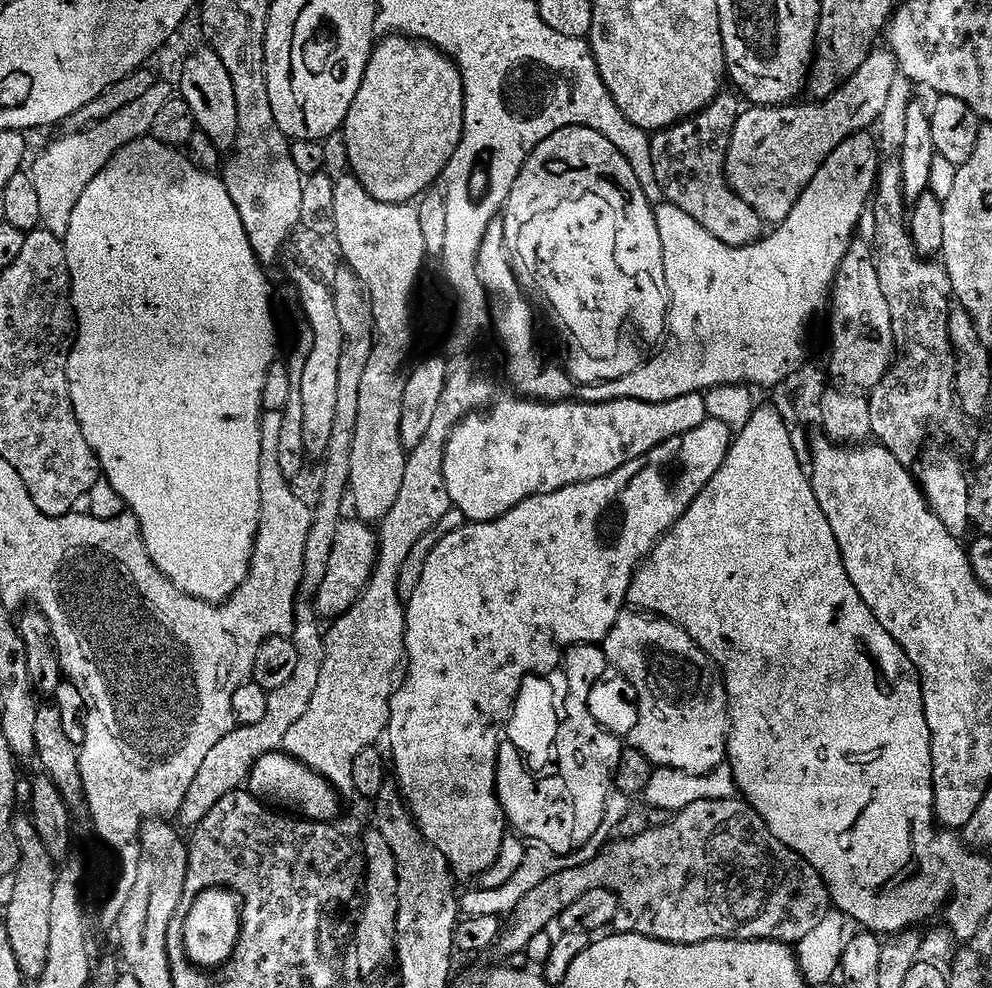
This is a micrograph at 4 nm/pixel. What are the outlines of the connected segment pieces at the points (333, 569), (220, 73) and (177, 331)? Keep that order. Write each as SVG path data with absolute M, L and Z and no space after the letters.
M359 518L341 519L338 534L334 534L334 550L330 554L330 566L326 578L314 594L314 607L321 617L335 618L349 612L368 588L372 573L376 570L376 555L380 542L371 523Z
M201 46L185 58L180 68L178 92L186 106L190 106L197 129L204 132L221 153L231 153L238 138L238 102L234 102L234 82L230 82L230 74L226 74L226 66L222 66L222 58L218 58L214 49Z
M155 138L135 140L133 144L127 144L115 158L82 190L82 198L78 198L78 206L74 206L74 214L70 214L70 230L66 230L63 236L64 249L66 250L66 262L68 273L72 283L72 310L74 313L74 343L71 352L68 353L68 389L74 406L74 414L80 423L80 429L86 434L86 440L94 450L103 479L108 480L110 485L124 499L127 511L138 518L142 538L154 566L166 574L178 590L190 594L207 604L222 604L230 599L236 591L244 585L248 577L248 571L252 565L252 555L256 545L256 535L260 529L260 511L262 510L262 490L260 489L260 467L262 466L262 420L264 418L264 391L269 370L278 363L276 351L280 348L280 332L276 329L276 316L272 313L272 292L268 289L268 276L265 265L260 263L254 250L250 246L250 238L246 234L246 226L242 226L242 218L238 215L238 206L230 199L230 190L226 190L223 179L211 172L203 172L183 151L167 148L162 142Z

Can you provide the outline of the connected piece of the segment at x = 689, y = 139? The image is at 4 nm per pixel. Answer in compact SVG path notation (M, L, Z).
M728 90L721 91L697 116L655 133L652 136L652 157L661 197L667 203L678 206L678 210L686 210L686 214L690 214L698 226L710 230L718 242L741 248L761 240L766 224L753 208L738 198L724 175L730 138L742 111L741 101L733 96Z

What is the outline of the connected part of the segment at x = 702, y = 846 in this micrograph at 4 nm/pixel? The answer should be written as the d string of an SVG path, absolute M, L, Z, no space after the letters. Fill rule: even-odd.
M743 798L732 799L694 802L694 806L683 808L680 812L675 813L669 819L672 820L669 824L664 824L661 828L652 828L649 832L634 837L633 840L620 840L617 844L609 843L595 858L587 860L582 866L574 866L570 870L562 870L558 874L546 878L546 882L541 882L531 894L526 894L526 898L522 898L522 902L518 902L518 906L512 911L506 927L501 931L498 948L501 948L508 956L516 956L519 952L520 955L527 953L530 938L534 938L534 934L549 931L553 927L551 924L555 925L559 921L560 915L570 906L574 906L574 902L578 902L578 898L582 898L582 894L590 894L590 890L598 890L599 888L610 890L620 900L618 928L621 933L633 932L639 936L645 936L651 940L661 940L667 944L701 944L712 940L770 940L796 946L813 929L817 929L818 924L826 918L829 909L833 907L832 895L828 892L828 887L824 885L824 879L818 874L818 870L814 870L814 866L810 866L810 862L806 862L806 858L802 858L778 838L774 838L774 834L766 826L764 819L752 809L752 805L747 800Z

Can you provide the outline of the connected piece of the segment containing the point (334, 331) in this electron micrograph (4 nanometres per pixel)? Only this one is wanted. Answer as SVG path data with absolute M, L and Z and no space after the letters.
M301 271L296 280L296 292L304 307L306 326L314 334L314 346L310 358L306 358L306 370L302 370L302 434L309 457L323 457L330 446L334 431L334 414L338 399L338 362L342 362L344 335L338 322L338 310L334 310L334 298L329 285L309 271Z

